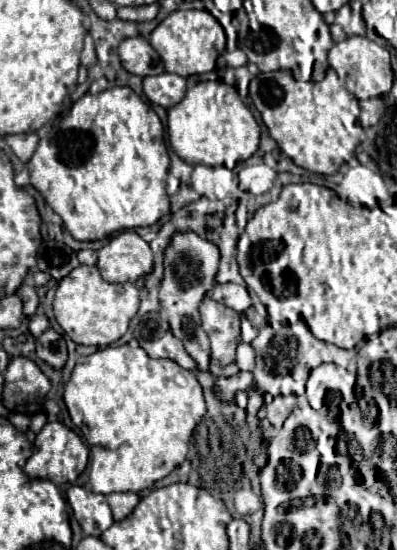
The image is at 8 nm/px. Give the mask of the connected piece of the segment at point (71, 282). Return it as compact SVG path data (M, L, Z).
M81 265L71 271L67 277L61 279L55 301L53 313L57 323L63 331L79 345L95 345L99 349L115 343L125 331L129 329L131 319L137 315L139 307L139 291L133 283L107 283L99 275L97 267Z

